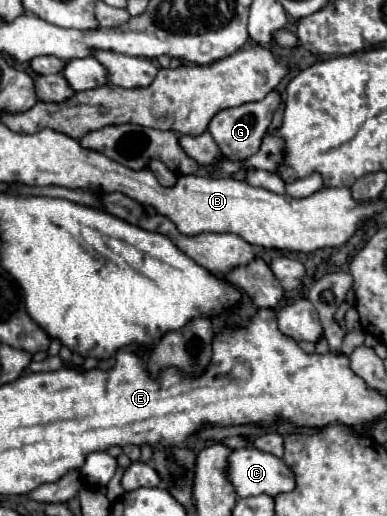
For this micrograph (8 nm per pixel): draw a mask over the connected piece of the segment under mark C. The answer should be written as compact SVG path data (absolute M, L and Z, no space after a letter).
M249 446L249 448L237 448L237 450L233 450L229 454L229 458L227 458L227 478L229 478L229 482L235 488L235 492L241 498L255 496L255 494L277 496L281 492L291 492L291 488L295 488L295 476L289 470L289 466L283 464L281 458L271 456L267 452L259 452L253 446Z

